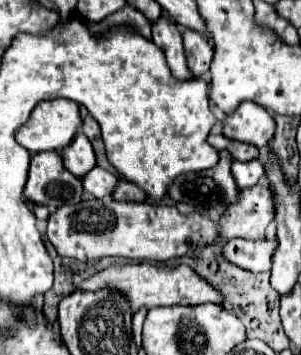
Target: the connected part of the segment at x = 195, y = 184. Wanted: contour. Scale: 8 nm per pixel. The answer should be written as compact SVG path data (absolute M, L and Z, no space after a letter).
M222 150L220 160L214 168L178 176L168 186L168 196L174 202L186 202L194 208L224 208L230 202L236 202L238 188L230 174L230 164L232 156Z

